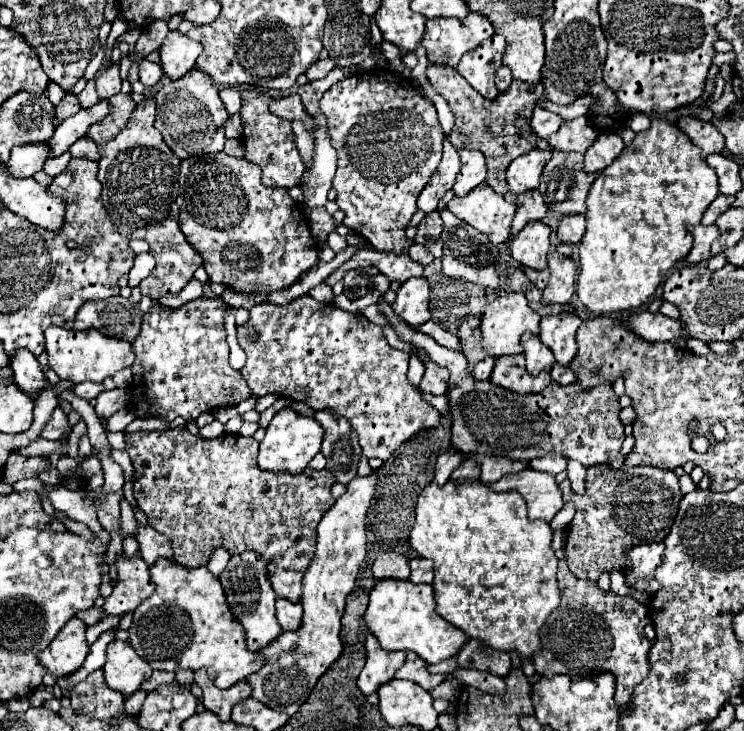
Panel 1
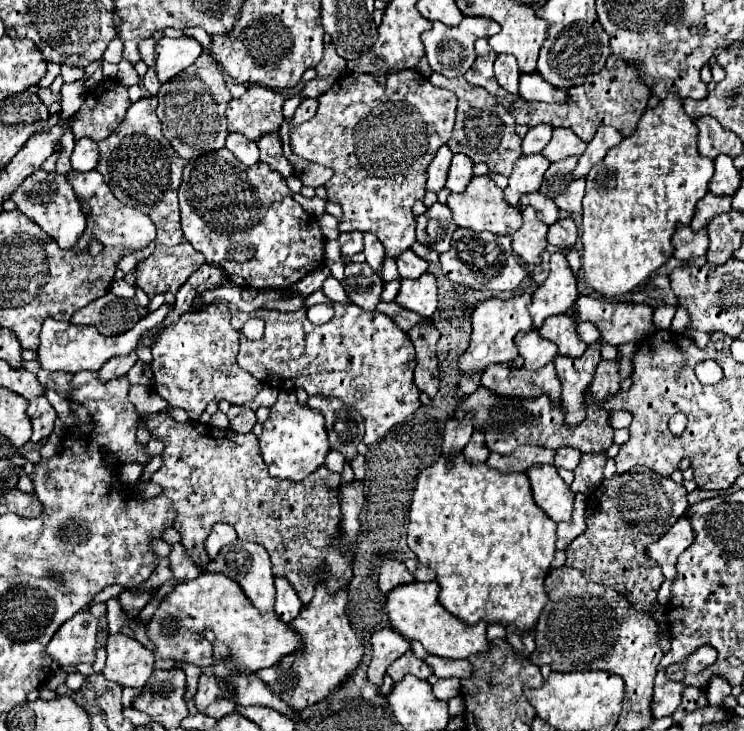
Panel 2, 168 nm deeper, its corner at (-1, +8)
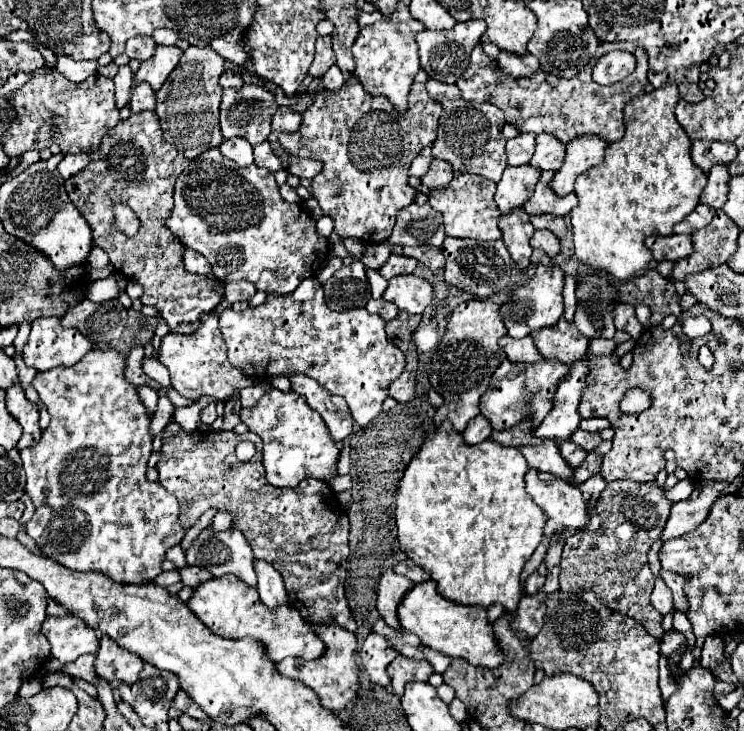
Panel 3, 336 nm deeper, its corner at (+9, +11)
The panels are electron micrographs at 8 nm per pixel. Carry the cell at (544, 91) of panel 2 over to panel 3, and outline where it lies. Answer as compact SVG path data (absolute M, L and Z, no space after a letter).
M501 51L499 69L505 71L509 77L521 79L521 77L531 77L535 71L539 71L539 61L533 55L529 55L529 53L517 57L513 53Z

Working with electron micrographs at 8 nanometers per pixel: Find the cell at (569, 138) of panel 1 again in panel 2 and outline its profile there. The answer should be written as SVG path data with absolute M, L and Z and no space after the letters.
M555 128L553 138L547 144L547 148L541 152L549 162L559 162L569 156L581 156L585 152L585 142L579 140L573 132L567 132L567 128Z

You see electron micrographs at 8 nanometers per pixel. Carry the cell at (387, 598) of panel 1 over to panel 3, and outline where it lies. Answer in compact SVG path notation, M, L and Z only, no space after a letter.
M425 581L409 589L397 607L397 617L403 631L415 633L425 647L431 647L443 655L465 657L469 663L481 667L497 667L503 663L503 655L497 649L485 609L465 607L443 599L437 593L435 581Z

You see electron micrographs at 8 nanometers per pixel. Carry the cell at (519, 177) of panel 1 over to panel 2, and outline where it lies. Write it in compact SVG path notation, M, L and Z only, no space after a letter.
M543 154L521 156L513 166L513 174L509 176L509 186L503 190L505 192L505 202L517 208L519 198L523 194L537 192L541 182L543 182L543 174L549 168L549 164L551 162Z

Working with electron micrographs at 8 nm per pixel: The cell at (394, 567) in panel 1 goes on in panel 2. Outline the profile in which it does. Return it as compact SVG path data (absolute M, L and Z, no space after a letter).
M385 560L381 570L379 570L379 588L381 592L387 596L393 588L401 586L401 584L409 584L415 582L415 578L409 574L407 566L399 560Z

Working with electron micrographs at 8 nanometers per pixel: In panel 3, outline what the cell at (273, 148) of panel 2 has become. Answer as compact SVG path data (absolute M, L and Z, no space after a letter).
M263 141L263 143L255 145L255 165L263 167L263 169L269 169L271 173L283 169L281 159L269 147L269 141Z

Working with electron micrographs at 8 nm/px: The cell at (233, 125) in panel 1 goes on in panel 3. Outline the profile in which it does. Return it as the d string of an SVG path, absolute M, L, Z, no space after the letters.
M225 89L221 101L221 133L225 139L243 137L251 145L257 145L267 139L275 109L275 101L265 101L251 95L241 95L241 91L235 89Z

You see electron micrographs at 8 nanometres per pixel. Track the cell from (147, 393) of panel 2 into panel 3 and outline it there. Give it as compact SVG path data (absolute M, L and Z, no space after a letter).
M203 395L201 399L197 399L193 405L189 407L175 407L173 411L173 421L177 421L185 431L195 431L199 425L199 417L201 417L201 409L205 405L209 405L209 401L213 401L213 397Z

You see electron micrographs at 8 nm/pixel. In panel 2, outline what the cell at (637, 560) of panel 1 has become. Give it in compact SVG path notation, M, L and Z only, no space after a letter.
M683 512L683 516L673 524L673 528L661 540L653 542L651 548L647 548L649 556L661 564L667 580L677 578L677 568L675 568L677 558L687 546L693 544L693 540L695 540L695 532L691 528L687 512Z

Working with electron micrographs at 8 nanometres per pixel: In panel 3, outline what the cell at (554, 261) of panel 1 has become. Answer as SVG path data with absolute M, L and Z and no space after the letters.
M555 263L539 265L535 277L529 279L523 287L519 287L501 307L507 333L515 339L521 339L539 327L555 325L563 315L563 281L565 281L565 273L559 265Z

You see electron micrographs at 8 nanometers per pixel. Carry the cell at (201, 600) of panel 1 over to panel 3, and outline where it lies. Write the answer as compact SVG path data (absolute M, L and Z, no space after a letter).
M233 575L213 577L193 589L193 595L185 603L215 635L227 637L227 639L243 639L253 637L265 645L265 655L269 655L269 661L277 663L285 657L303 657L303 659L315 659L321 657L325 645L323 641L311 631L309 625L305 625L303 617L297 609L291 605L267 609L259 593L247 585L241 585L241 581Z

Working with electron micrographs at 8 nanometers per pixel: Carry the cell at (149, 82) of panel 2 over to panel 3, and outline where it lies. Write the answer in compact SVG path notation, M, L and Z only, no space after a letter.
M137 83L131 91L131 103L129 103L133 113L145 111L145 109L155 109L155 93L151 89L151 85L145 83Z

